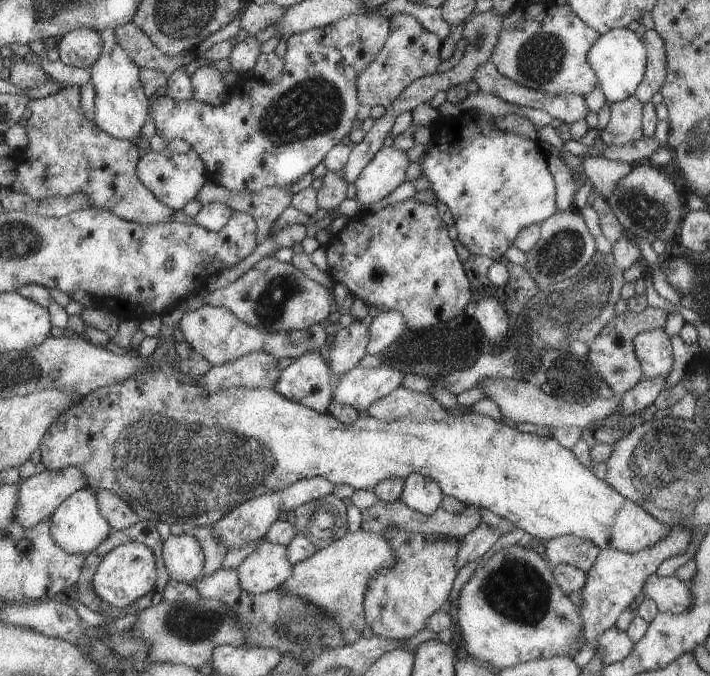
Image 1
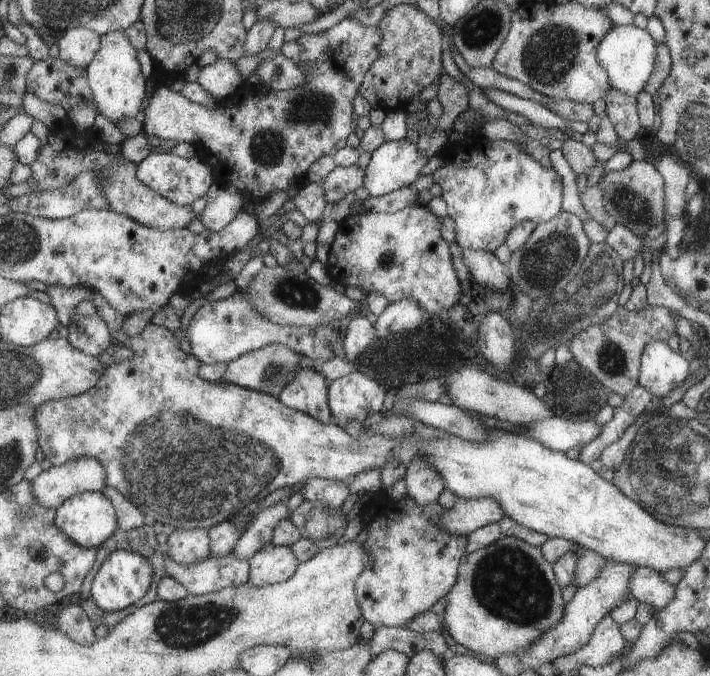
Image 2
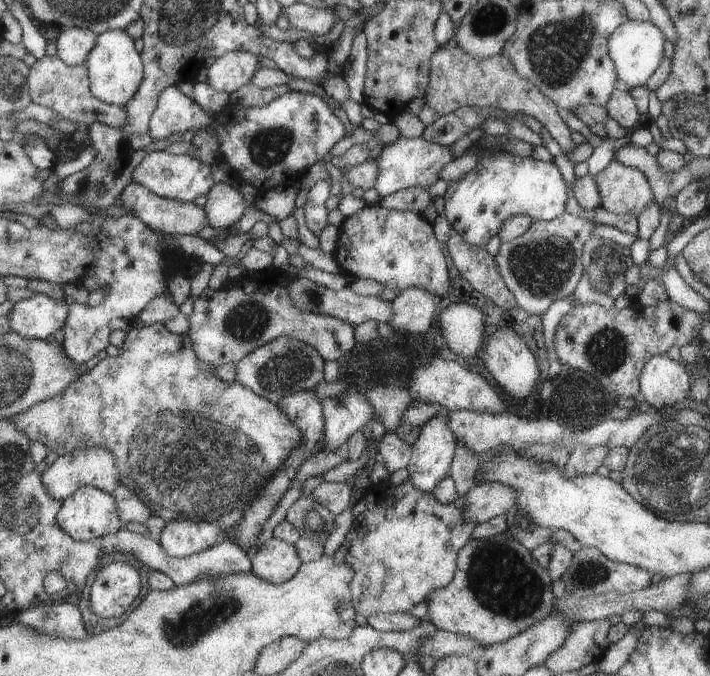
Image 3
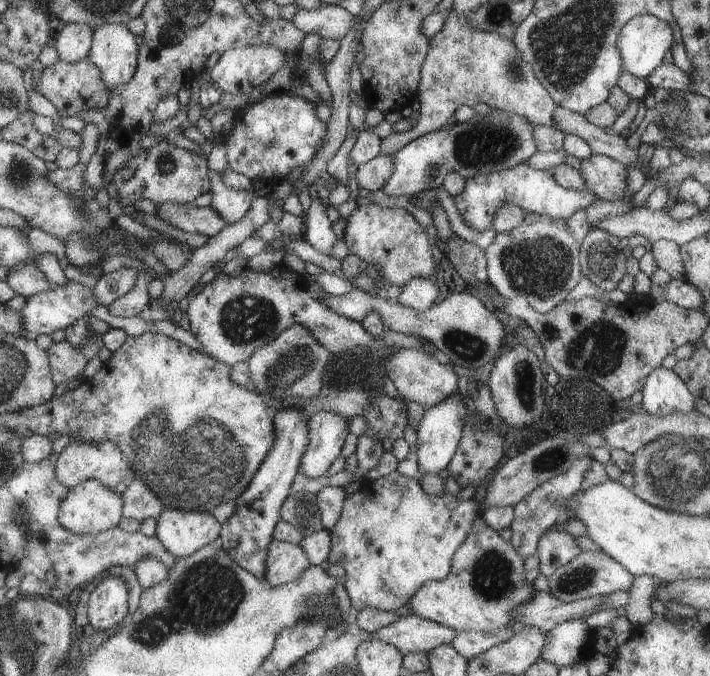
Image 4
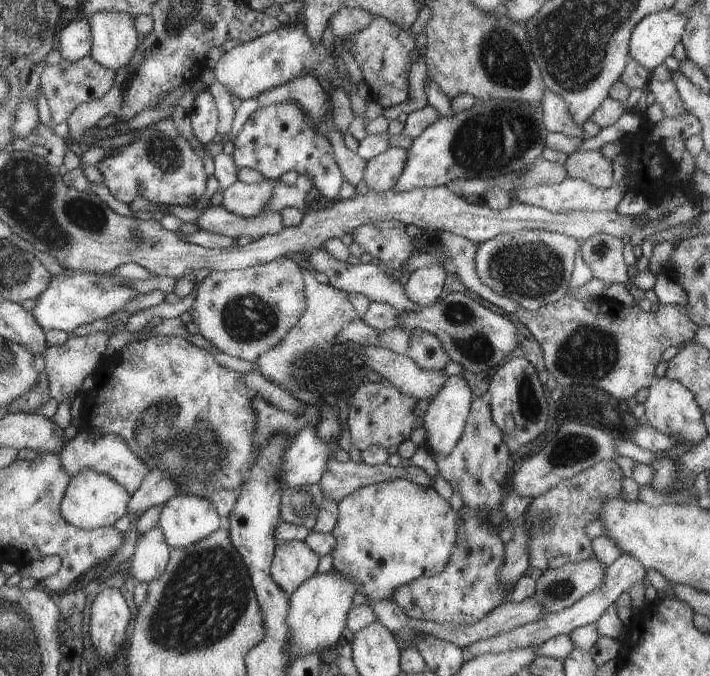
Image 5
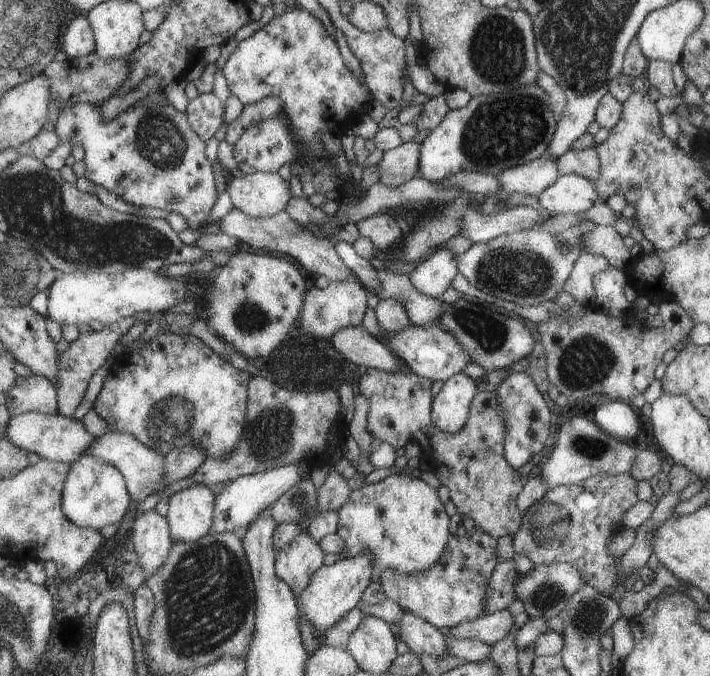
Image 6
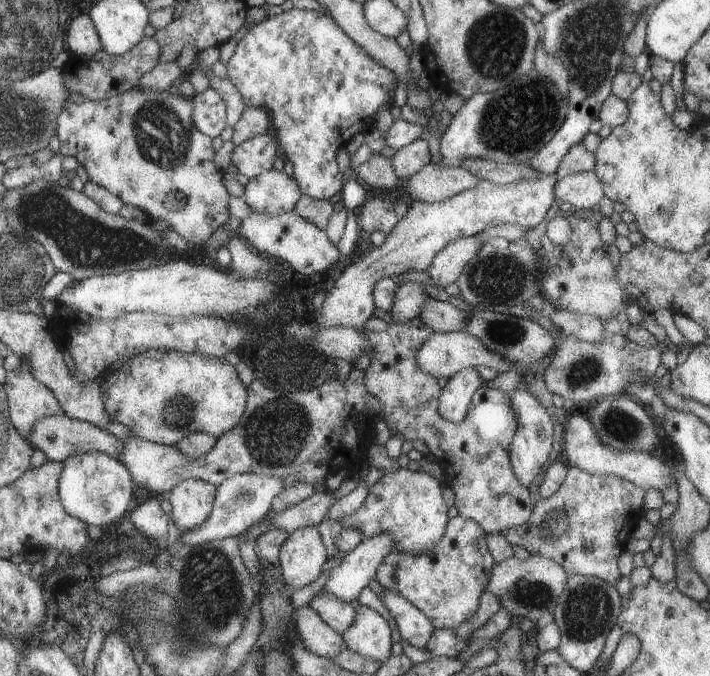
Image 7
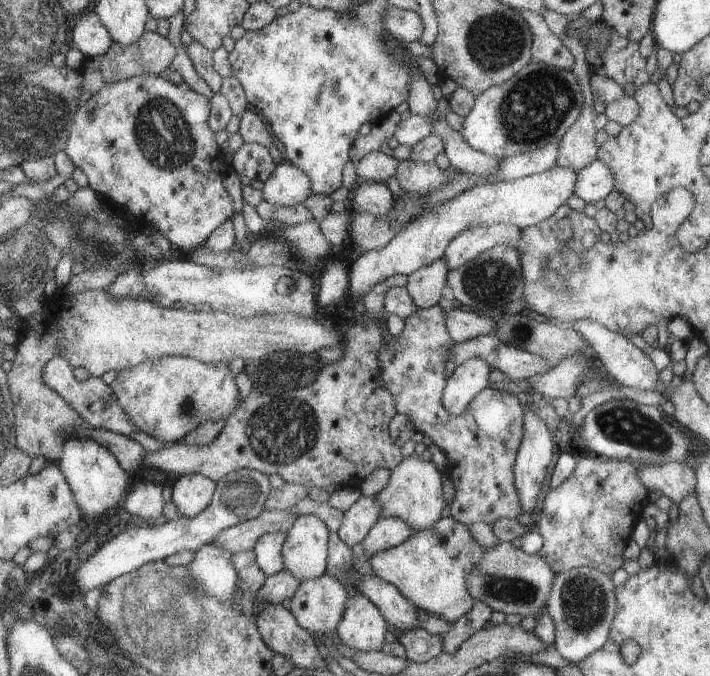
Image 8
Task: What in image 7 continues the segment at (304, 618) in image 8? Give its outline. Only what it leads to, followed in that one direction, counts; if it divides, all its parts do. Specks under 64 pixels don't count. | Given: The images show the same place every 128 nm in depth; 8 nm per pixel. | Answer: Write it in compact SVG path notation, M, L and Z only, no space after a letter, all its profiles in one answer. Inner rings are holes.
M319 591L305 606L315 610L321 622L339 634L347 630L355 618L354 608L349 603L336 601L333 596L322 591Z

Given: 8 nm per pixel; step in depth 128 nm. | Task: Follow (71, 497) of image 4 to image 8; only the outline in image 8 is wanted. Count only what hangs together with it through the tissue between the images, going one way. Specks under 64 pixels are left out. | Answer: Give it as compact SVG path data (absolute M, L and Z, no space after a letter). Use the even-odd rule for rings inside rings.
M69 437L62 444L61 452L57 465L73 492L79 511L82 511L83 523L94 523L94 518L103 512L111 512L111 508L121 504L119 500L127 490L129 476L128 472L119 468L120 464L117 464L118 460L115 460L116 456L111 451L93 439Z

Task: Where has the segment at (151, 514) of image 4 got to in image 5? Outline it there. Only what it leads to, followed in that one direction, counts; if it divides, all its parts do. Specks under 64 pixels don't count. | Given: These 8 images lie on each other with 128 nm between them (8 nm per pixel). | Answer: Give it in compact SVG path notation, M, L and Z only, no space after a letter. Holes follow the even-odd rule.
M157 468L150 469L142 485L131 494L130 509L127 512L139 517L151 506L163 505L179 492L169 474Z

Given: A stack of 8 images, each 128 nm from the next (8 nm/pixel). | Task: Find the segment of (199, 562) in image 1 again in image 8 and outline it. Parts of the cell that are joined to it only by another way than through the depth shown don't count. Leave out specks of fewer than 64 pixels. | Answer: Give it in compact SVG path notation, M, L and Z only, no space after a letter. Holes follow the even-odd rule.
M183 475L174 482L170 500L180 516L191 518L210 504L216 484L205 475Z

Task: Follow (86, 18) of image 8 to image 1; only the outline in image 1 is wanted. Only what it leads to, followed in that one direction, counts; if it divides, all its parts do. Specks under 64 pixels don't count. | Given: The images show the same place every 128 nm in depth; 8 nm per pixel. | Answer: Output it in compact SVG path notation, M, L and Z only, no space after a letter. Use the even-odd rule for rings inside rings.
M78 28L65 33L56 49L60 62L76 68L88 68L99 56L102 40L95 29Z

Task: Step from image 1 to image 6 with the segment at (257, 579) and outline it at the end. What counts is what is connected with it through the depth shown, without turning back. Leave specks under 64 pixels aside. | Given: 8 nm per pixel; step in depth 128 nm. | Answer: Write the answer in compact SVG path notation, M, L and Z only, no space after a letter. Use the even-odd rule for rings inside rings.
M301 531L289 545L277 550L274 560L275 574L295 594L310 584L311 577L319 568L325 553L306 531Z

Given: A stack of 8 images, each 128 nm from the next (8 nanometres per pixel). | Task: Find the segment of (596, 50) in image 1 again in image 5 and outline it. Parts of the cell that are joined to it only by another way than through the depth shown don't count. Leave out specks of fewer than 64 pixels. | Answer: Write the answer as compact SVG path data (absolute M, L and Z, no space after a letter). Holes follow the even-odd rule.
M673 8L655 11L643 17L630 34L629 58L633 58L639 66L643 66L645 70L650 72L655 66L663 63L667 56L671 56L674 46L681 40L682 34L685 32L686 22L687 14L681 14Z

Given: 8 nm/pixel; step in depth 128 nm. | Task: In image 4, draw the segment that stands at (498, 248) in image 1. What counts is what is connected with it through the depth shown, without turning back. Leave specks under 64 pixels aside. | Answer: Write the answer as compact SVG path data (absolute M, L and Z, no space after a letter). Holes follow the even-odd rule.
M524 162L509 169L467 178L461 193L453 197L455 208L465 225L477 232L485 231L490 227L495 212L504 203L510 202L513 207L517 206L539 217L566 220L573 212L589 207L596 199L589 190L577 191L559 186L549 171L530 168Z

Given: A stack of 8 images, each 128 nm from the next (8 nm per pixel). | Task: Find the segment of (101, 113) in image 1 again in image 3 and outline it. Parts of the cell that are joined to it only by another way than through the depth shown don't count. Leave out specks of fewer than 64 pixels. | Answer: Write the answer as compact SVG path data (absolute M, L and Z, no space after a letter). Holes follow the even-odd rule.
M125 29L106 30L96 35L93 48L83 62L88 70L91 94L107 104L119 107L129 101L142 82L143 66L142 60L139 60L139 53Z

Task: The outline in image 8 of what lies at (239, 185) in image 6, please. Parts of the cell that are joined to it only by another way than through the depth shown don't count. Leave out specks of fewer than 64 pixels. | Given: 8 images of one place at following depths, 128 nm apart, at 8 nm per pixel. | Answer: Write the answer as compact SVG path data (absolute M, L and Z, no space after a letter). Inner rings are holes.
M281 161L267 180L263 181L261 196L265 202L275 206L302 204L311 194L311 182L303 170L291 162Z

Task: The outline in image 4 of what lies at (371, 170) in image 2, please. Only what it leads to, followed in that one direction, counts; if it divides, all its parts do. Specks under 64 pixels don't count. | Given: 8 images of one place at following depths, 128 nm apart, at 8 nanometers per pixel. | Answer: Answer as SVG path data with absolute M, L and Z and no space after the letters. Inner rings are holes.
M493 111L489 116L480 116L475 114L471 121L467 123L457 123L445 129L444 126L437 131L432 131L414 140L408 141L402 148L392 155L393 169L389 179L383 184L380 189L384 195L397 197L405 195L407 198L411 195L417 195L424 191L431 191L437 189L439 184L443 182L445 174L449 170L455 170L463 179L479 176L481 174L488 174L502 169L509 169L521 162L526 162L534 153L536 147L532 139L532 127L527 123L522 116L514 113L507 113L506 111Z

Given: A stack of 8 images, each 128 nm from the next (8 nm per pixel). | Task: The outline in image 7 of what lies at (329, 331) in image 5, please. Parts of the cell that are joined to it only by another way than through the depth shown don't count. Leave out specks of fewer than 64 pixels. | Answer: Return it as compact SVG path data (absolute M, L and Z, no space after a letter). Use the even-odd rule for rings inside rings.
M542 175L535 180L519 180L511 184L496 185L479 179L477 186L467 188L441 202L409 200L408 209L380 246L372 246L355 263L347 266L333 284L315 312L318 326L341 325L359 328L372 315L374 302L371 291L379 278L409 272L427 270L433 256L449 242L471 237L488 226L509 222L521 227L534 227L545 218L553 205L553 188L559 177Z

